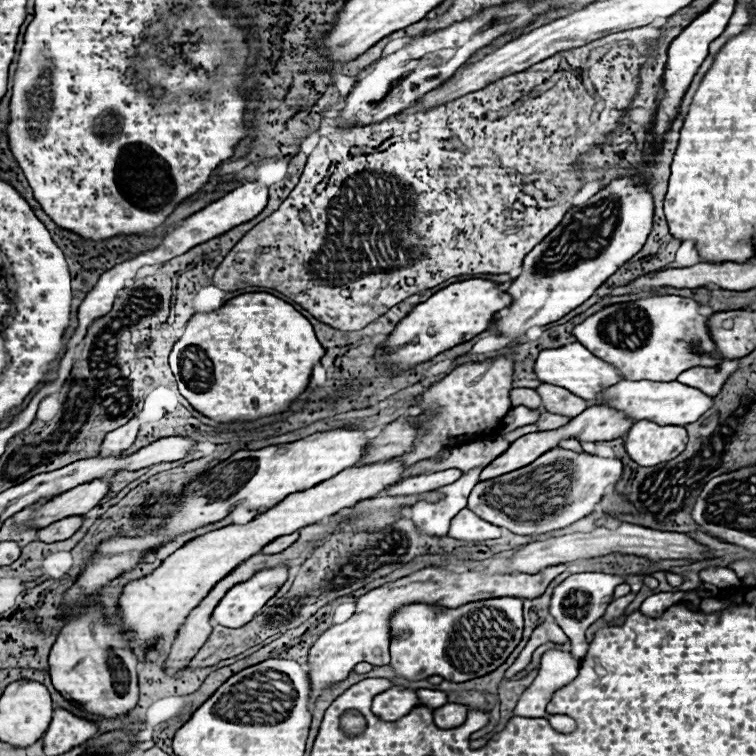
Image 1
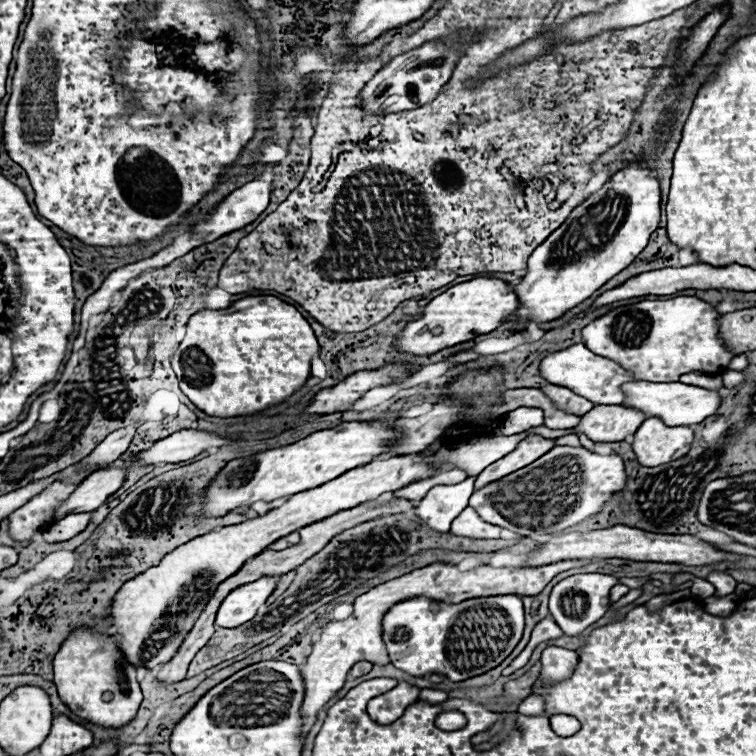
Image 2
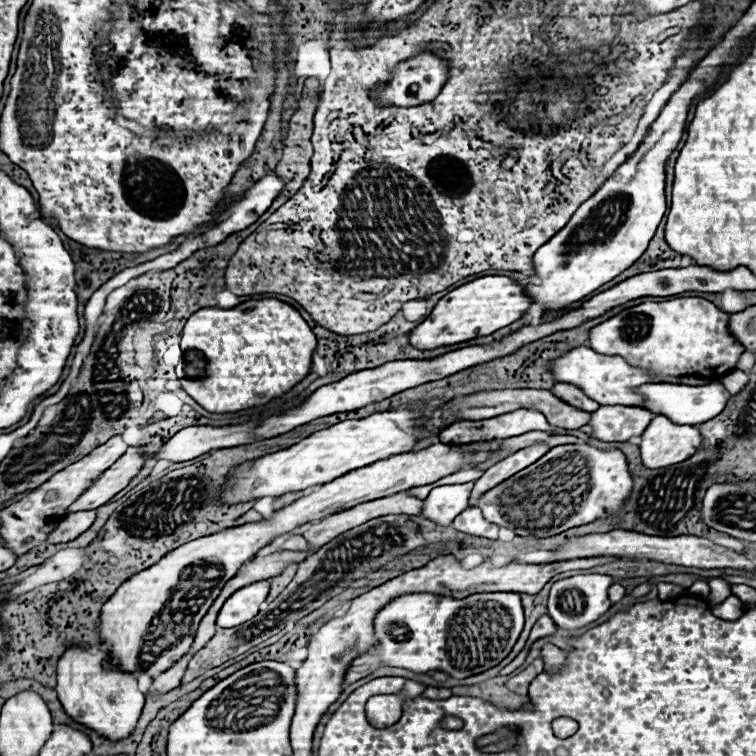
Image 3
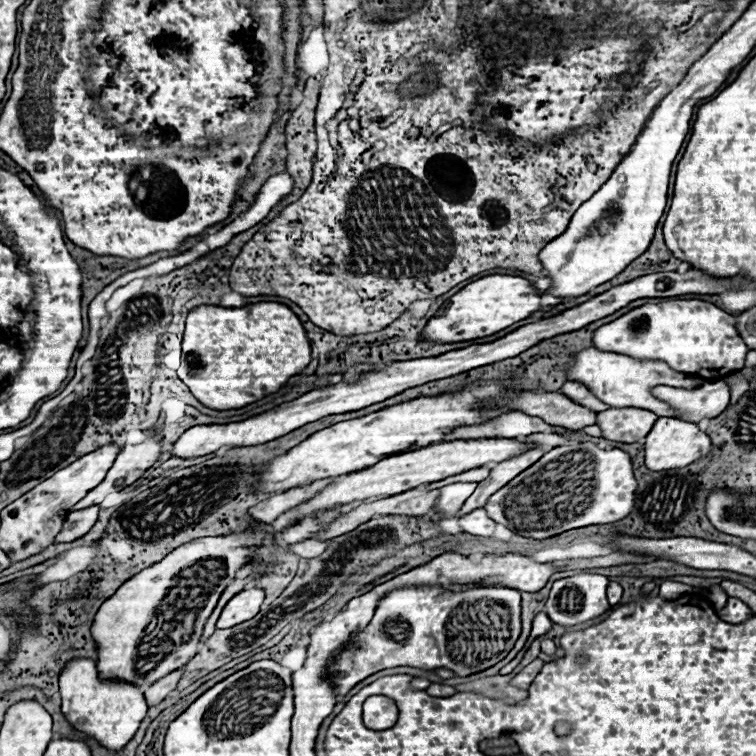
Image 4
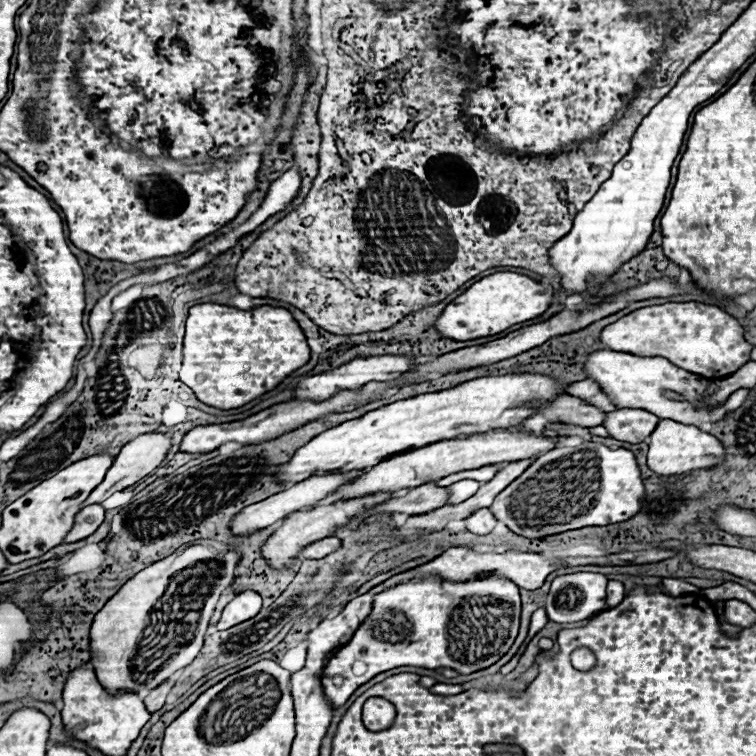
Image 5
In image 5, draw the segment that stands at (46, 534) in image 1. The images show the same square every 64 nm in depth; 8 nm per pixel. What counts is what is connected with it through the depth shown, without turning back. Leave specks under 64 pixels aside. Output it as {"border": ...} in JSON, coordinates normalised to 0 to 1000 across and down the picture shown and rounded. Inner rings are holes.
{"border":[[[119,667],[114,669],[103,683],[95,696],[95,704],[90,704],[87,717],[103,717],[130,701],[130,696],[138,690],[138,672],[135,667]]]}

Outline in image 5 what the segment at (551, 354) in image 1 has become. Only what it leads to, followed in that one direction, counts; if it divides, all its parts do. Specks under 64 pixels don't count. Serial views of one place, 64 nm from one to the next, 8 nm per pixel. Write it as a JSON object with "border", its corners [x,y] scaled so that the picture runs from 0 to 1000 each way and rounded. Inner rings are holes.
{"border":[[[791,463],[778,471],[775,492],[778,492],[778,500],[796,508],[796,516],[804,521],[804,526],[810,526],[810,532],[815,532],[817,540],[844,537],[852,542],[862,542],[862,548],[873,553],[889,553],[910,563],[926,563],[929,558],[950,558],[960,548],[968,548],[971,542],[976,542],[989,526],[989,516],[974,516],[966,521],[960,532],[950,534],[947,540],[937,540],[934,534],[929,534],[929,526],[934,524],[939,503],[926,495],[902,489],[873,471],[857,474],[857,471],[839,471],[831,466]],[[878,519],[894,519],[902,524],[902,529],[884,526]]]}

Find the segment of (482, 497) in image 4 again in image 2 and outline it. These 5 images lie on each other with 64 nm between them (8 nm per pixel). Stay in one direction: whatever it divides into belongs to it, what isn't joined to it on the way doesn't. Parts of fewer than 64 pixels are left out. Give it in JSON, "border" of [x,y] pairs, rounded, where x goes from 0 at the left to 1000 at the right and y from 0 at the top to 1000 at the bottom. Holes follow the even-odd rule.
{"border":[[[704,577],[704,579],[690,582],[680,598],[675,598],[672,603],[656,608],[640,624],[635,624],[630,630],[627,646],[635,648],[638,643],[643,643],[648,638],[656,638],[656,635],[661,635],[661,632],[704,614],[706,608],[712,608],[714,603],[720,603],[730,593],[733,593],[733,582],[725,582],[725,579],[717,579],[717,577]]]}

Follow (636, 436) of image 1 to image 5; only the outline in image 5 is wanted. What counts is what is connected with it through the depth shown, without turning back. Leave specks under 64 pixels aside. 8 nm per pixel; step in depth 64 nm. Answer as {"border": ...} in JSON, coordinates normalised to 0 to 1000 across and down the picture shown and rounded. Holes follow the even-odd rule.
{"border":[[[873,556],[868,569],[862,571],[862,585],[857,595],[857,616],[868,627],[894,630],[894,627],[910,627],[926,619],[934,619],[934,622],[944,619],[958,611],[958,603],[960,603],[960,593],[947,577],[929,571],[921,563],[897,561],[892,556]]]}

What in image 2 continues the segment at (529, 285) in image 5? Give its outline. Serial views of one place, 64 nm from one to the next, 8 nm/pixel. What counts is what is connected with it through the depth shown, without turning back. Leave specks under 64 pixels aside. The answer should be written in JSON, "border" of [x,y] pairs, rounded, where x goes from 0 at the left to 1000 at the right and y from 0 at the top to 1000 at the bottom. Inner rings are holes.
{"border":[[[627,368],[611,376],[598,378],[587,389],[577,392],[563,407],[561,415],[532,437],[524,458],[529,466],[542,466],[550,471],[566,471],[585,460],[595,460],[608,452],[627,450],[635,442],[648,442],[664,431],[680,413],[688,407],[688,397],[680,381],[661,368]]]}

